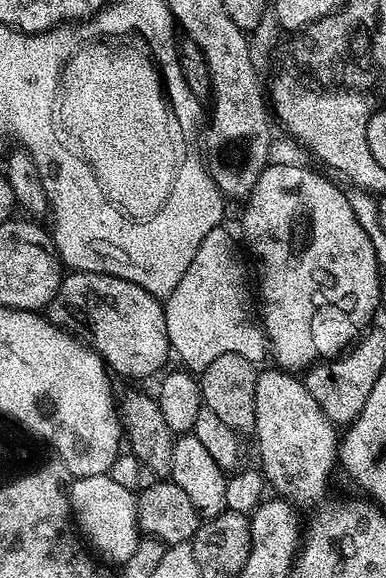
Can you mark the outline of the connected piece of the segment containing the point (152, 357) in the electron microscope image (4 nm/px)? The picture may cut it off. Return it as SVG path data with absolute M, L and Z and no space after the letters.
M72 271L61 278L58 299L76 311L84 311L92 334L90 346L115 374L152 375L170 359L164 303L142 285L104 271Z

